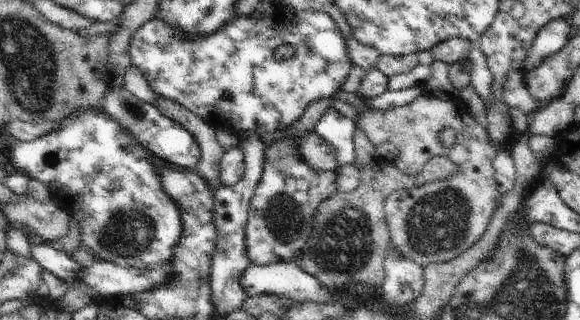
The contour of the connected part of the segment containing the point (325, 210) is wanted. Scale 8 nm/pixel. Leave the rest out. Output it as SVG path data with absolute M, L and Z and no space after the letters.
M439 156L429 160L420 172L408 175L400 172L394 163L377 158L374 165L359 170L360 184L355 191L336 190L319 204L313 214L310 238L294 263L326 288L342 290L353 284L361 284L381 289L386 278L383 265L385 255L391 245L385 217L386 199L397 190L448 178L456 170L457 166L446 157Z

